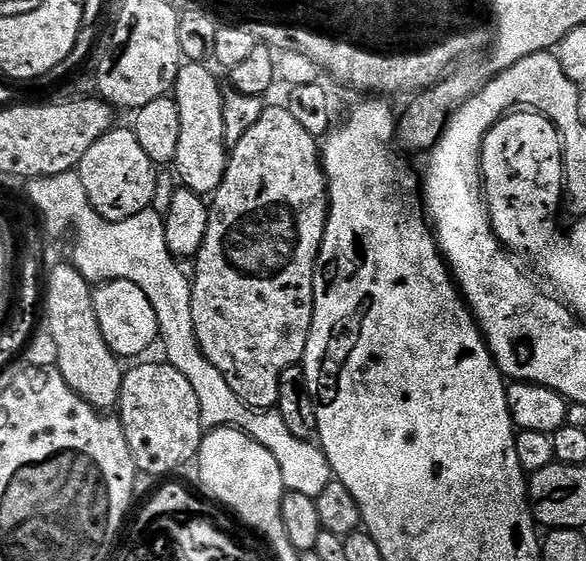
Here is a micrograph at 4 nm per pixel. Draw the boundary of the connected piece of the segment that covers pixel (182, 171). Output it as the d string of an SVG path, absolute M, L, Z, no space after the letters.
M182 64L171 93L179 107L179 151L175 162L180 184L193 193L212 195L223 183L227 164L223 86L208 64Z

